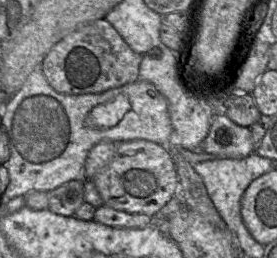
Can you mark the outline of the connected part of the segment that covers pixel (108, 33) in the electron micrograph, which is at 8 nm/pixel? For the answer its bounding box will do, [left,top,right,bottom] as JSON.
[41,19,141,93]

